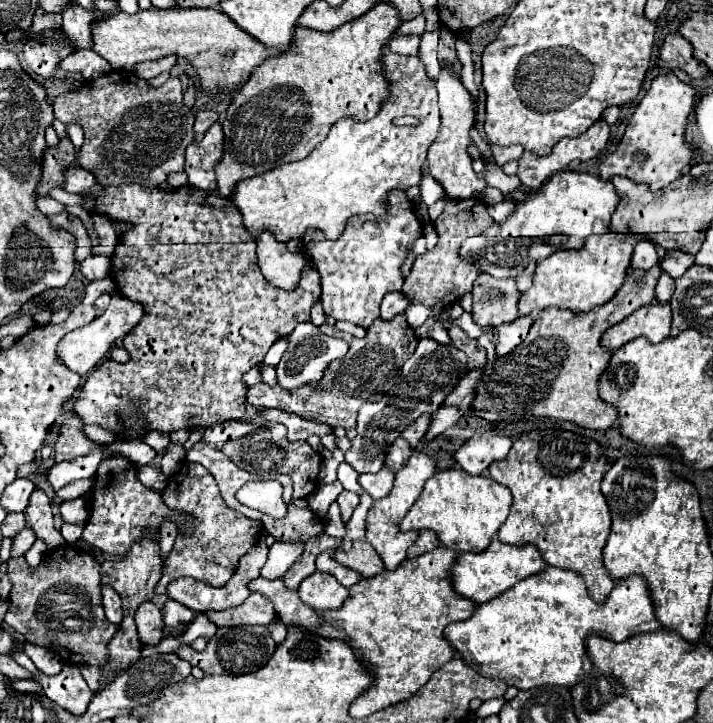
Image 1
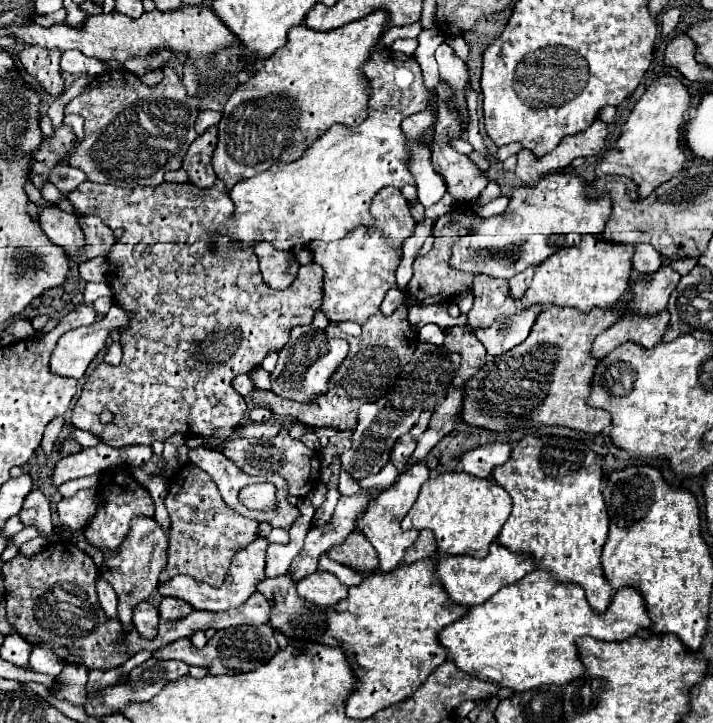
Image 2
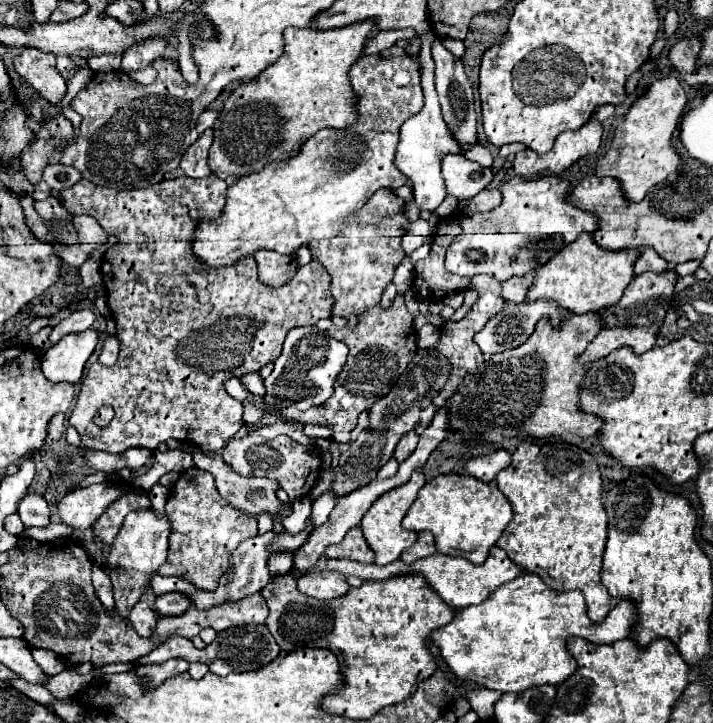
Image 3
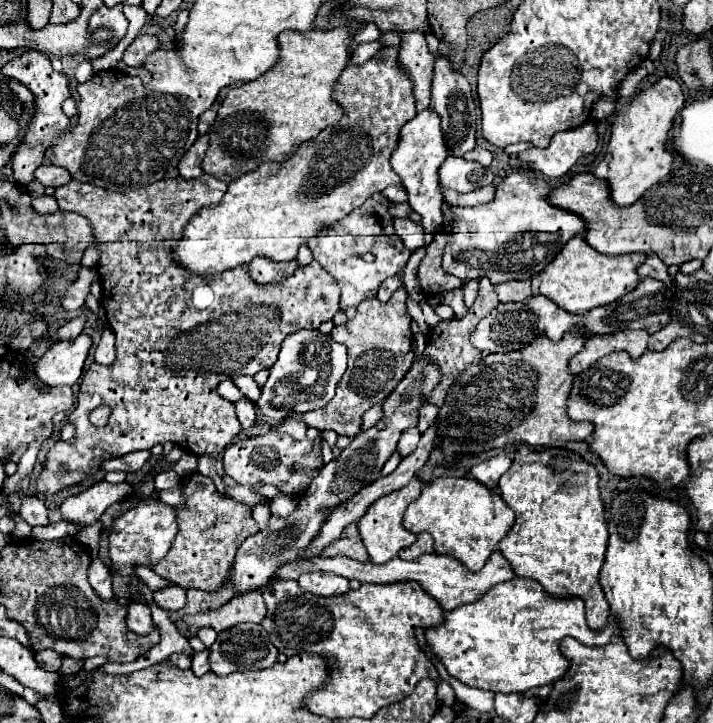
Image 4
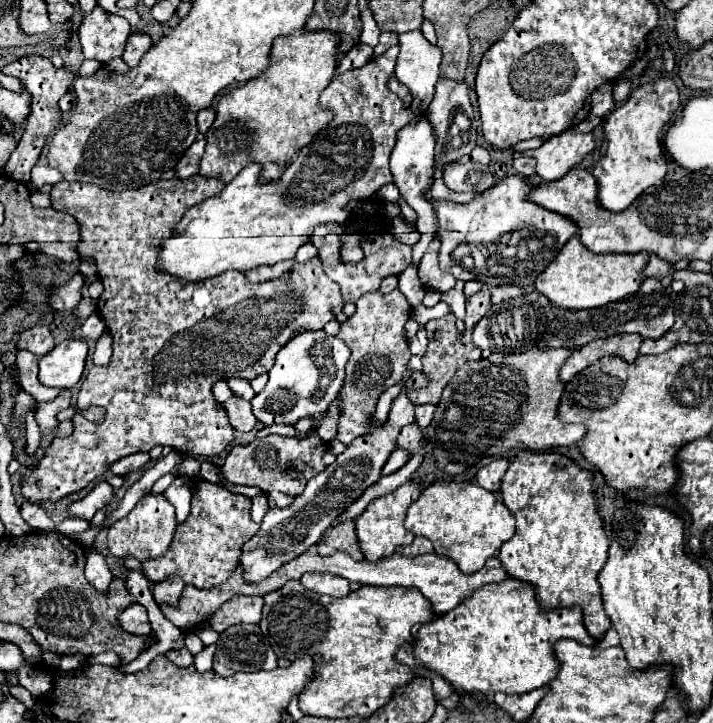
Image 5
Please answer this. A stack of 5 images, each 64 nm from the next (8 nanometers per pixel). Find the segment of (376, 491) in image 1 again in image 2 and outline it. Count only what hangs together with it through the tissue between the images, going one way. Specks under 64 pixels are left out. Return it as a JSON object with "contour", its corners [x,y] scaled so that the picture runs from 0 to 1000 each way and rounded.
{"contour":[[[544,639],[530,656],[522,656],[522,658],[508,661],[508,664],[505,664],[505,672],[513,675],[513,678],[539,680],[539,678],[544,678],[544,675],[555,667],[555,658],[558,658],[558,650]]]}

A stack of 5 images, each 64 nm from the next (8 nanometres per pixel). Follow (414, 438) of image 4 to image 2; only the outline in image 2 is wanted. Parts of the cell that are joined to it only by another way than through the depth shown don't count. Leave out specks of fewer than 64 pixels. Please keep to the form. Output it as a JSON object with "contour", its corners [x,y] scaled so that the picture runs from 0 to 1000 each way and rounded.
{"contour":[[[572,600],[561,603],[561,606],[555,609],[550,625],[547,625],[547,639],[550,639],[550,642],[564,653],[564,650],[569,647],[572,636],[578,633],[581,620],[583,620],[583,609],[578,609]]]}

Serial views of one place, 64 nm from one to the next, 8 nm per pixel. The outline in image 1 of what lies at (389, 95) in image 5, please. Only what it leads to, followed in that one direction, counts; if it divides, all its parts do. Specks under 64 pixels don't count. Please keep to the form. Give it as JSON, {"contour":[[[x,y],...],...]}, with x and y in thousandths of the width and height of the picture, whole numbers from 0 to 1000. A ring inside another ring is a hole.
{"contour":[[[541,72],[539,97],[544,111],[550,113],[550,136],[539,144],[533,158],[513,169],[496,169],[494,163],[480,163],[471,169],[460,191],[443,202],[429,219],[407,227],[396,227],[379,238],[353,243],[348,249],[334,252],[328,282],[342,299],[342,313],[359,329],[367,318],[379,318],[393,335],[404,335],[407,329],[424,329],[429,315],[449,315],[463,332],[477,329],[482,310],[494,299],[505,296],[525,296],[527,304],[539,307],[544,299],[544,268],[555,260],[569,263],[575,257],[586,257],[592,246],[592,235],[597,227],[597,207],[612,194],[617,177],[617,155],[614,155],[614,127],[612,113],[600,108],[597,94],[586,77],[558,77]],[[561,160],[581,160],[586,174],[555,174],[553,166]]]}

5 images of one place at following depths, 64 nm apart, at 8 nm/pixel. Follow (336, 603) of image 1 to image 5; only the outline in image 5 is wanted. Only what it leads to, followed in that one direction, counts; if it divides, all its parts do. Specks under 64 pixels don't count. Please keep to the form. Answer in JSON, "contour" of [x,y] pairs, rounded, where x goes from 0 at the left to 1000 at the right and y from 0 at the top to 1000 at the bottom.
{"contour":[[[438,791],[438,794],[426,794],[421,799],[424,811],[446,819],[446,822],[460,822],[468,827],[480,827],[491,819],[491,805],[485,799],[477,799],[471,794],[457,794],[457,791]]]}

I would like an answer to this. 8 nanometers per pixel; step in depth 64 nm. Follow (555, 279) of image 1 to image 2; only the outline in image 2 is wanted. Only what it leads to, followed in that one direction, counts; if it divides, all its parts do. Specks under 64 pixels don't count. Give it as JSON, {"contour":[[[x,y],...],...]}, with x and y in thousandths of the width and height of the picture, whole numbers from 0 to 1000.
{"contour":[[[836,324],[816,326],[816,335],[802,343],[788,343],[769,360],[752,368],[749,387],[738,407],[732,409],[732,426],[746,423],[799,423],[813,432],[827,432],[833,423],[853,426],[870,415],[878,404],[886,376],[886,337],[850,335]]]}

